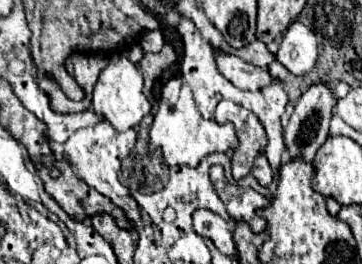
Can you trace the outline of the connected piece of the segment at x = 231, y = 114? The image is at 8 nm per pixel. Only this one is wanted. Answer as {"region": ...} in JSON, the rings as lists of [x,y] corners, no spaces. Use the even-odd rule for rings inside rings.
{"region":[[[221,101],[215,109],[215,121],[217,123],[225,123],[225,121],[231,121],[235,125],[235,121],[241,117],[243,113],[243,107],[239,107],[237,103],[233,101]],[[223,119],[223,121],[221,121]]]}

